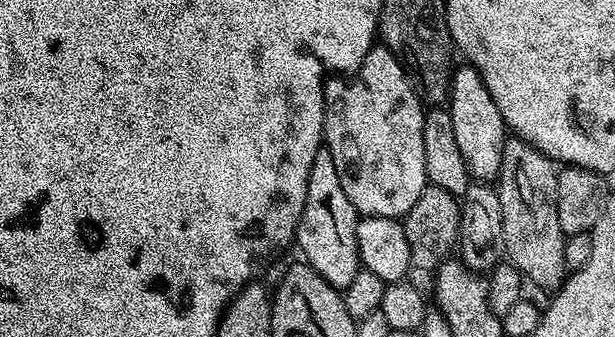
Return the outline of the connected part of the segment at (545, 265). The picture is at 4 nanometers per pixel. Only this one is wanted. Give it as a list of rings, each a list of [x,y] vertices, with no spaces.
[[[515,135],[504,142],[498,192],[502,207],[502,231],[507,260],[529,282],[555,291],[569,272],[564,254],[565,233],[558,223],[557,162]]]

